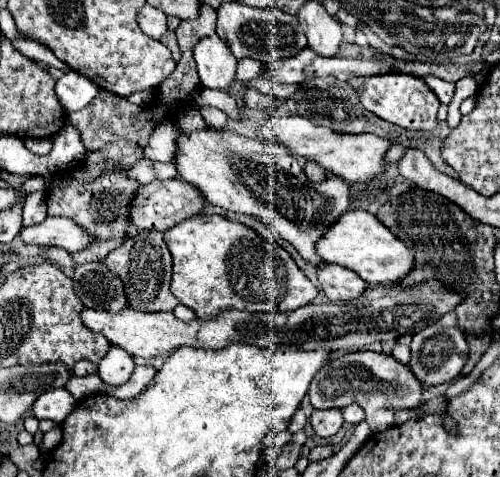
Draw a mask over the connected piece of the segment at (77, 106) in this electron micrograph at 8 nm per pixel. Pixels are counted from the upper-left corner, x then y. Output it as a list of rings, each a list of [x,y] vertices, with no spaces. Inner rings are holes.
[[[69,70],[63,78],[57,80],[55,94],[67,114],[85,108],[95,96],[99,88],[89,82],[89,78],[83,78],[79,72]]]

